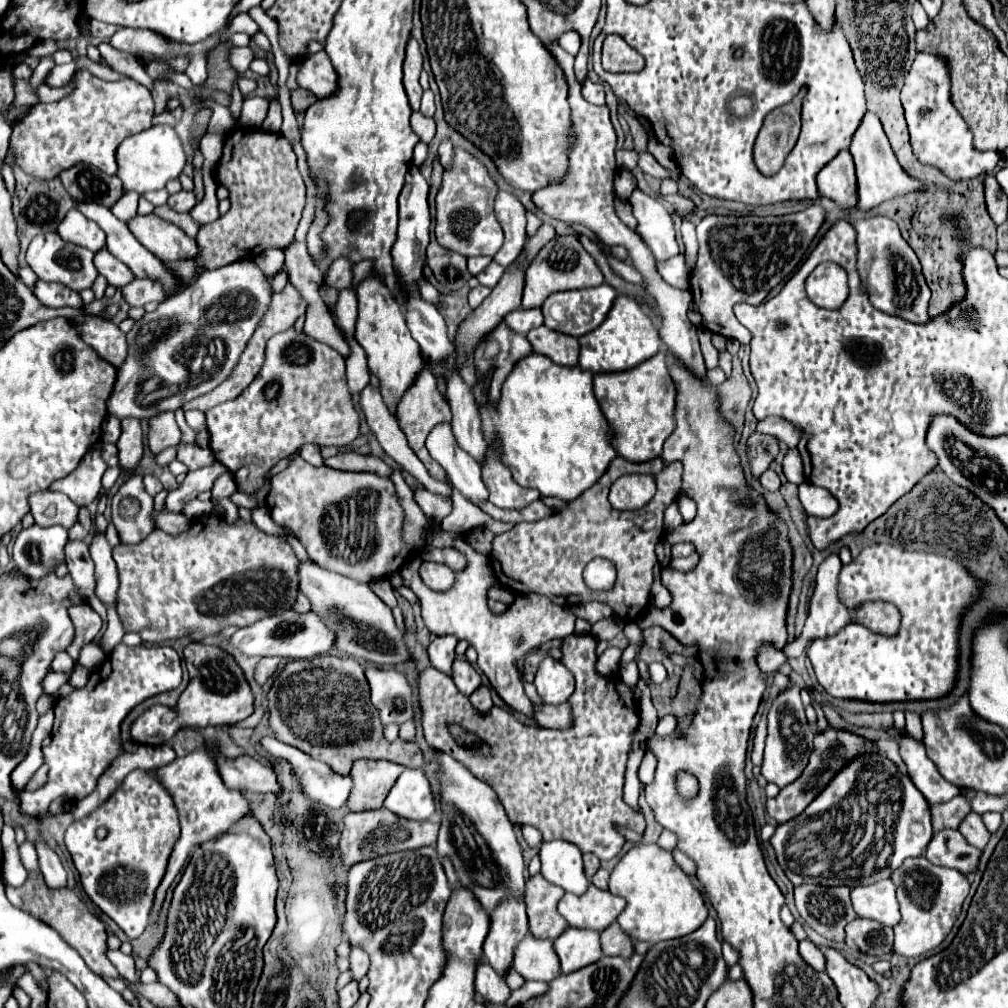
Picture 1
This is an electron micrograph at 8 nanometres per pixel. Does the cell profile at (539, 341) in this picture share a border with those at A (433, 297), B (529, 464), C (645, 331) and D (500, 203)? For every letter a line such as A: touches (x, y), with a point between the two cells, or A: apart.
A: apart
B: touches (553, 361)
C: touches (579, 350)
D: apart

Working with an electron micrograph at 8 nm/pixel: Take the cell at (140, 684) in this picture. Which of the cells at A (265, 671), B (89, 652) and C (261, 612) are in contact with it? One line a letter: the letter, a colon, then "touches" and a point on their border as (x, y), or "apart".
A: apart
B: touches (100, 665)
C: touches (154, 644)

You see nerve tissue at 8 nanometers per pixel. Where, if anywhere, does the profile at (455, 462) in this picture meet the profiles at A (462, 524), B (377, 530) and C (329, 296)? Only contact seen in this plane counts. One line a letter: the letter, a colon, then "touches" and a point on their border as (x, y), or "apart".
A: touches (462, 494)
B: apart
C: apart

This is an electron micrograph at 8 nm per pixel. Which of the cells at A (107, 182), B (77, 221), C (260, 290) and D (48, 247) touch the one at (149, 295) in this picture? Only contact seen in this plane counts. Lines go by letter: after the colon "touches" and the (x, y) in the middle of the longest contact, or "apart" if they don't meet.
A: apart
B: apart
C: touches (164, 299)
D: apart

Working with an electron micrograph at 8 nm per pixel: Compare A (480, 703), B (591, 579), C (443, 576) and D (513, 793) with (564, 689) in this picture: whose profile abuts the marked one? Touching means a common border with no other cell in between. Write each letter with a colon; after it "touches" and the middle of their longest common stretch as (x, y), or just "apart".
A: apart
B: apart
C: apart
D: touches (573, 677)

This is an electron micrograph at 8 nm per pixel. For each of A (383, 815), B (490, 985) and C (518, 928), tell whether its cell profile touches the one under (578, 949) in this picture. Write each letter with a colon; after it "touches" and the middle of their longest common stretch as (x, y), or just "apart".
A: apart
B: apart
C: apart

